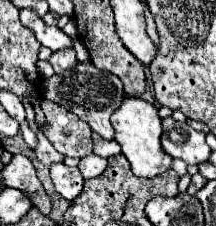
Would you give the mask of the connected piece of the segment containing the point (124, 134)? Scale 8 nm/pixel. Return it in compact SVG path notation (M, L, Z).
M126 97L122 105L114 111L110 117L110 123L114 127L114 139L120 143L122 153L132 165L132 173L138 177L156 177L170 169L172 157L168 157L160 147L160 135L162 135L162 119L158 117L158 109L138 97Z

